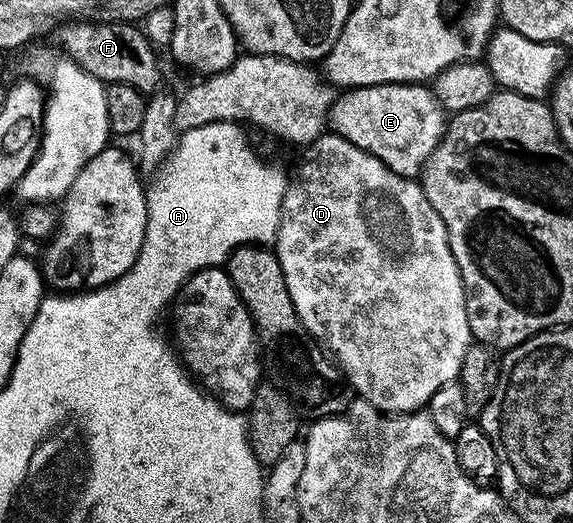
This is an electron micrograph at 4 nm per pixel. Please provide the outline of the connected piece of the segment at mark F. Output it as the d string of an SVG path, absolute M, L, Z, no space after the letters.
M73 20L60 23L57 29L59 29L59 44L64 48L60 49L65 53L67 59L73 61L77 66L81 66L81 70L85 70L85 74L103 81L104 85L124 84L136 88L144 94L151 94L160 87L159 64L155 61L157 52L147 41L142 27L136 26L134 23L103 24Z

